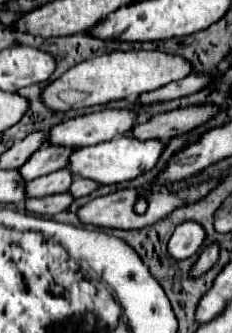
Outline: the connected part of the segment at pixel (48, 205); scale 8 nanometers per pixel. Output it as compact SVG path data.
M70 192L54 194L54 196L42 196L42 198L28 198L26 200L26 210L32 214L40 216L54 216L62 210L66 210L74 202Z

